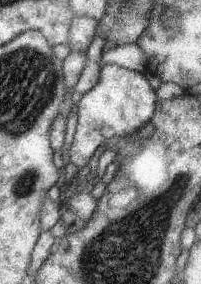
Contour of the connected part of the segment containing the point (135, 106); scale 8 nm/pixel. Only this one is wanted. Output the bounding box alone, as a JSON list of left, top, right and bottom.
[68,64,156,169]

